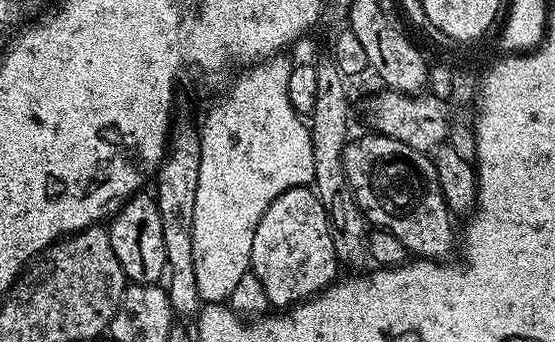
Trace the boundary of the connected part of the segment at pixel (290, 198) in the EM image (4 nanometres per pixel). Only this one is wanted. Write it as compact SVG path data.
M306 186L289 188L265 208L265 216L261 216L261 224L257 224L257 232L253 232L253 252L251 253L250 273L261 280L265 296L270 305L275 308L290 308L314 298L316 294L326 290L336 281L335 269L340 269L341 263L335 255L333 236L329 232L329 220L325 208L321 204L319 195L314 189Z

